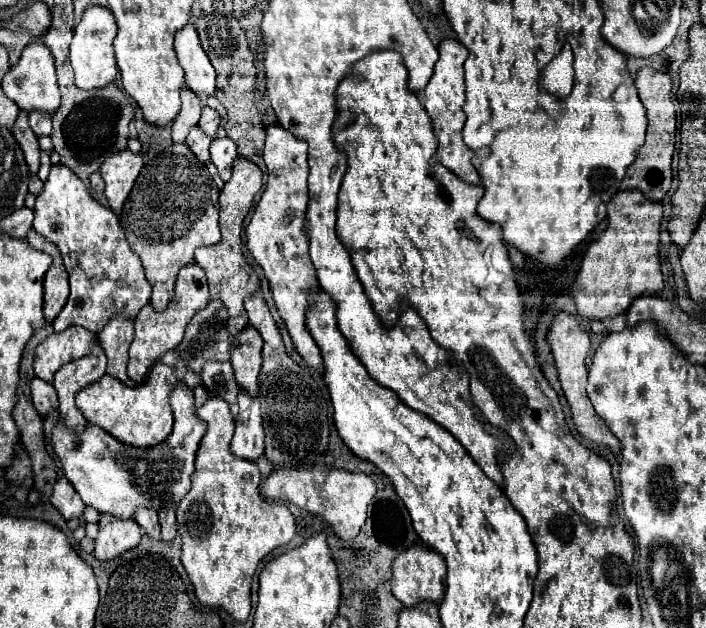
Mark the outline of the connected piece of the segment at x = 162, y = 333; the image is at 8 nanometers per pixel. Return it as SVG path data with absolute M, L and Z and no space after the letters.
M188 264L180 270L172 304L168 304L168 308L164 312L156 312L150 304L146 304L140 310L140 314L136 318L136 324L134 324L136 334L134 334L134 342L130 346L130 362L128 362L128 376L134 382L138 382L138 384L144 382L150 366L156 364L168 350L174 350L182 342L186 324L196 314L196 310L206 308L208 300L210 300L210 294L208 294L208 284L206 284L204 270L200 270L198 264Z

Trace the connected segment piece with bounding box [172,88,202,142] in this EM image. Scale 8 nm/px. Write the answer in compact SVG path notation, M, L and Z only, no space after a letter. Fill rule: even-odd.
M182 88L182 110L178 112L174 124L172 124L172 142L184 142L188 136L188 130L198 124L200 120L200 108L202 102L196 94Z

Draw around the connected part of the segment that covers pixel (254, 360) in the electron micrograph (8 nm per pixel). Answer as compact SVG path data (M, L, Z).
M248 326L232 338L232 358L234 376L238 386L250 396L258 394L258 374L262 366L262 340L256 328Z

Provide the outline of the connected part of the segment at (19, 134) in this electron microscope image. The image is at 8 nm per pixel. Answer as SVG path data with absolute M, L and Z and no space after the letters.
M20 112L12 134L14 134L16 142L20 144L20 148L24 152L30 174L36 174L38 168L40 168L40 150L38 150L38 138L28 126L28 114L26 112Z

